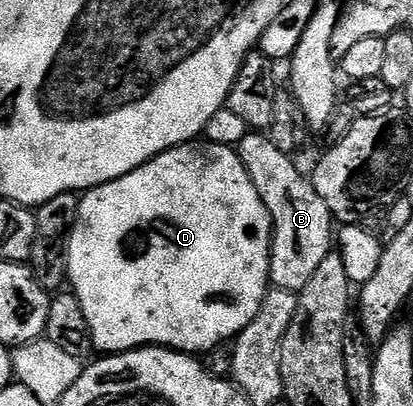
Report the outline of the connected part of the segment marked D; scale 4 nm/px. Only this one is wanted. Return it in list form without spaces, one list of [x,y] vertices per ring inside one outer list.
[[[192,141],[182,143],[179,147],[170,147],[128,175],[86,192],[80,198],[79,216],[65,244],[65,254],[70,290],[81,301],[81,309],[85,309],[85,321],[89,321],[91,336],[100,352],[122,353],[154,345],[184,353],[205,353],[218,343],[234,340],[261,309],[271,278],[271,218],[236,148]]]

